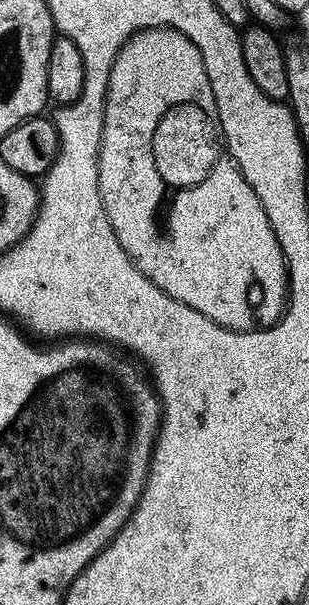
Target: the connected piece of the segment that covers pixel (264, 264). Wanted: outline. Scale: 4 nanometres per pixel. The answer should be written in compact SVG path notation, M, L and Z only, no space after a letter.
M153 27L136 32L115 56L103 109L105 115L97 161L97 191L107 212L107 220L115 232L115 240L119 240L123 252L127 252L135 268L139 268L139 272L143 272L143 276L147 276L147 280L151 280L151 284L155 284L167 296L179 300L179 304L187 304L187 308L195 308L195 312L203 312L207 320L228 330L256 330L277 322L285 313L289 296L289 269L283 248L279 240L275 240L271 220L267 220L267 212L263 212L263 204L259 196L255 196L255 188L247 184L245 174L233 161L229 147L225 145L219 108L215 108L215 92L211 92L211 80L207 80L207 68L203 64L203 56L199 56L199 48L187 36L169 27Z

